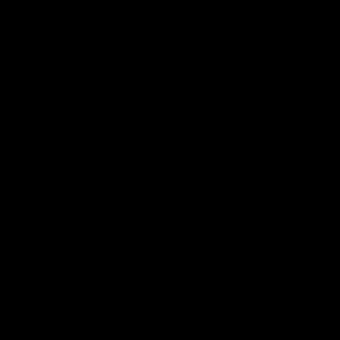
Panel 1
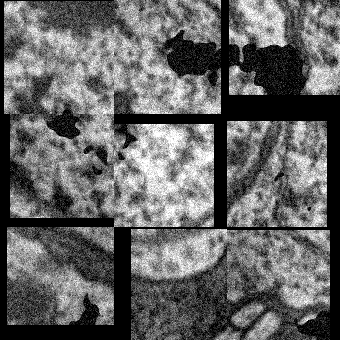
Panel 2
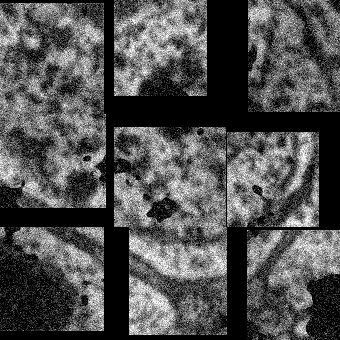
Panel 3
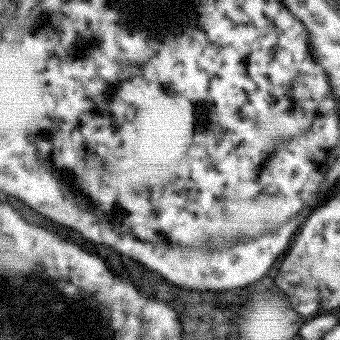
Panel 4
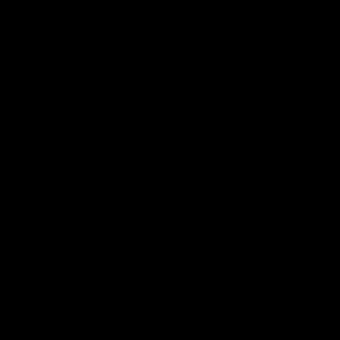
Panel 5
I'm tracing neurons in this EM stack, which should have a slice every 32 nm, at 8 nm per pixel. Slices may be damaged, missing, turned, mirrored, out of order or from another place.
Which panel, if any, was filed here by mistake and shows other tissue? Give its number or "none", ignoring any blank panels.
none

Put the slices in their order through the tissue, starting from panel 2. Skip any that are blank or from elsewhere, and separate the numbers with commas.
2, 4, 3

